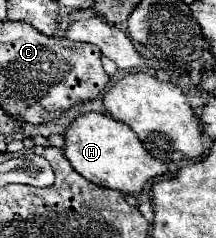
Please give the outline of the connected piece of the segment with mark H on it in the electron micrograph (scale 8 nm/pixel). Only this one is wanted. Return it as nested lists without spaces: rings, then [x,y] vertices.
[[[102,113],[80,115],[66,129],[64,139],[66,139],[64,155],[70,161],[70,165],[74,167],[74,171],[78,171],[84,179],[88,179],[90,183],[100,185],[100,187],[116,189],[126,195],[142,193],[144,187],[154,177],[168,173],[166,163],[154,159],[144,149],[144,145],[136,137],[136,133],[126,123],[120,123],[120,121],[116,121],[108,115],[102,115]]]

